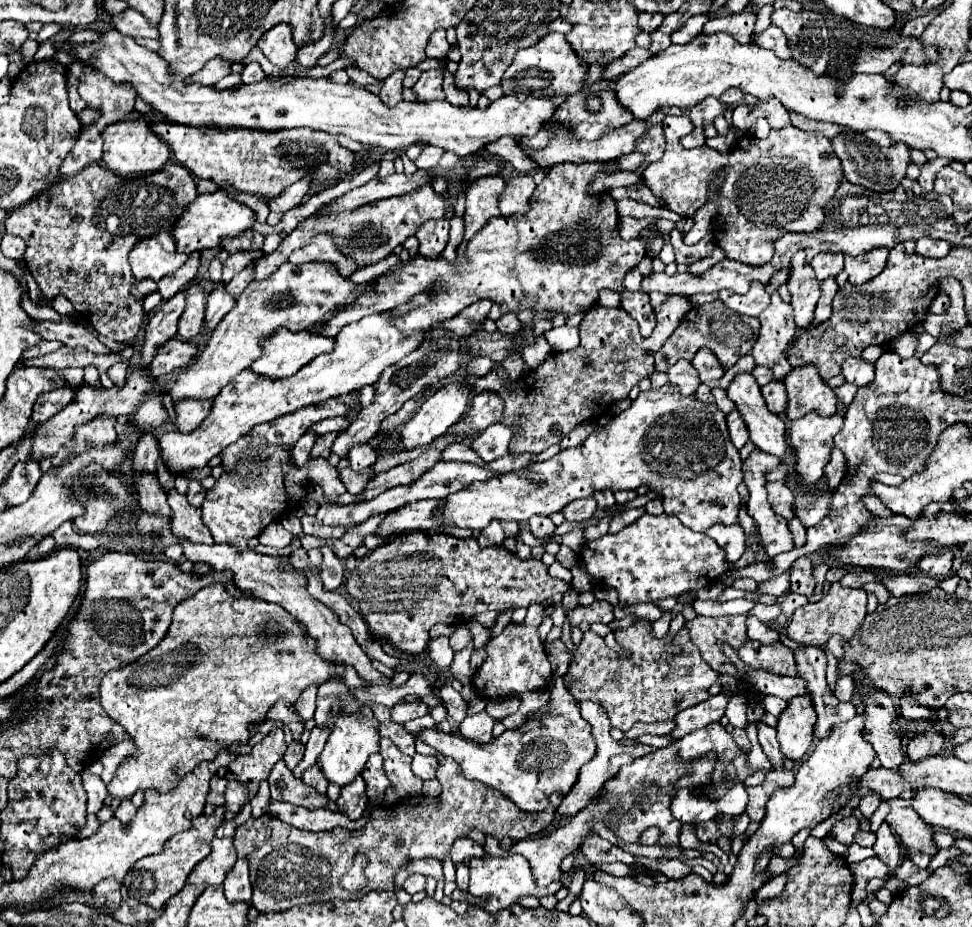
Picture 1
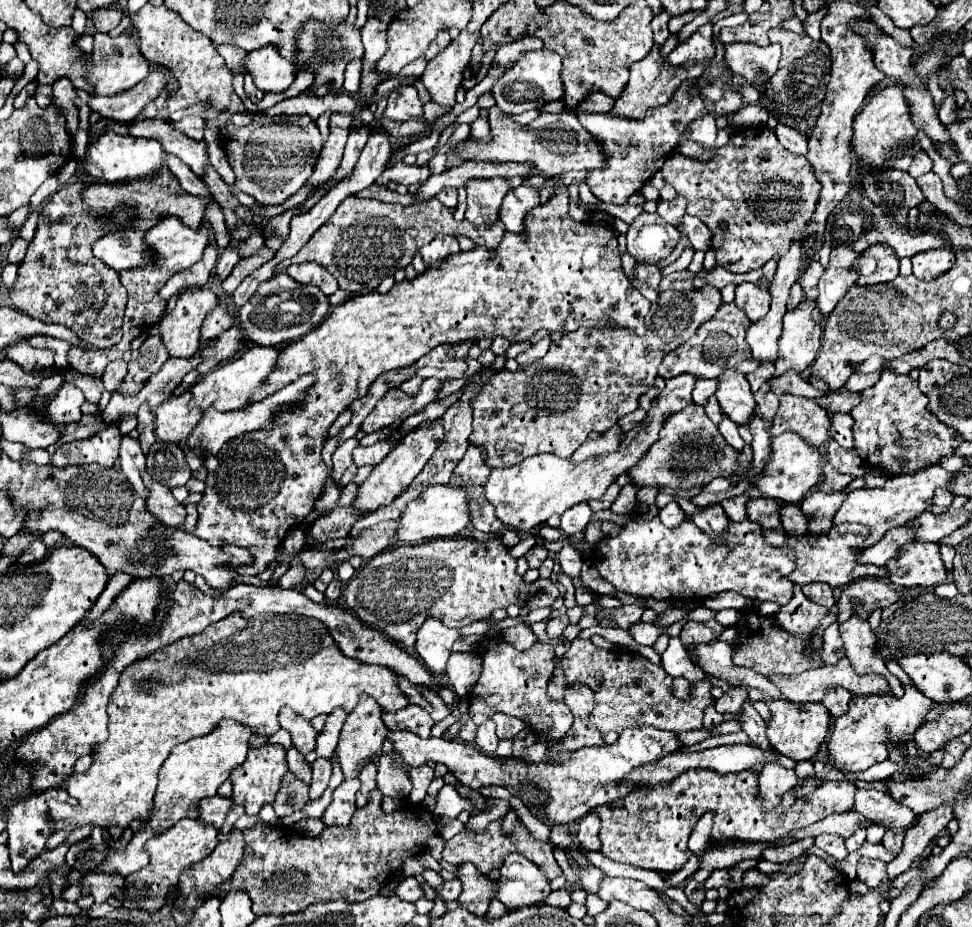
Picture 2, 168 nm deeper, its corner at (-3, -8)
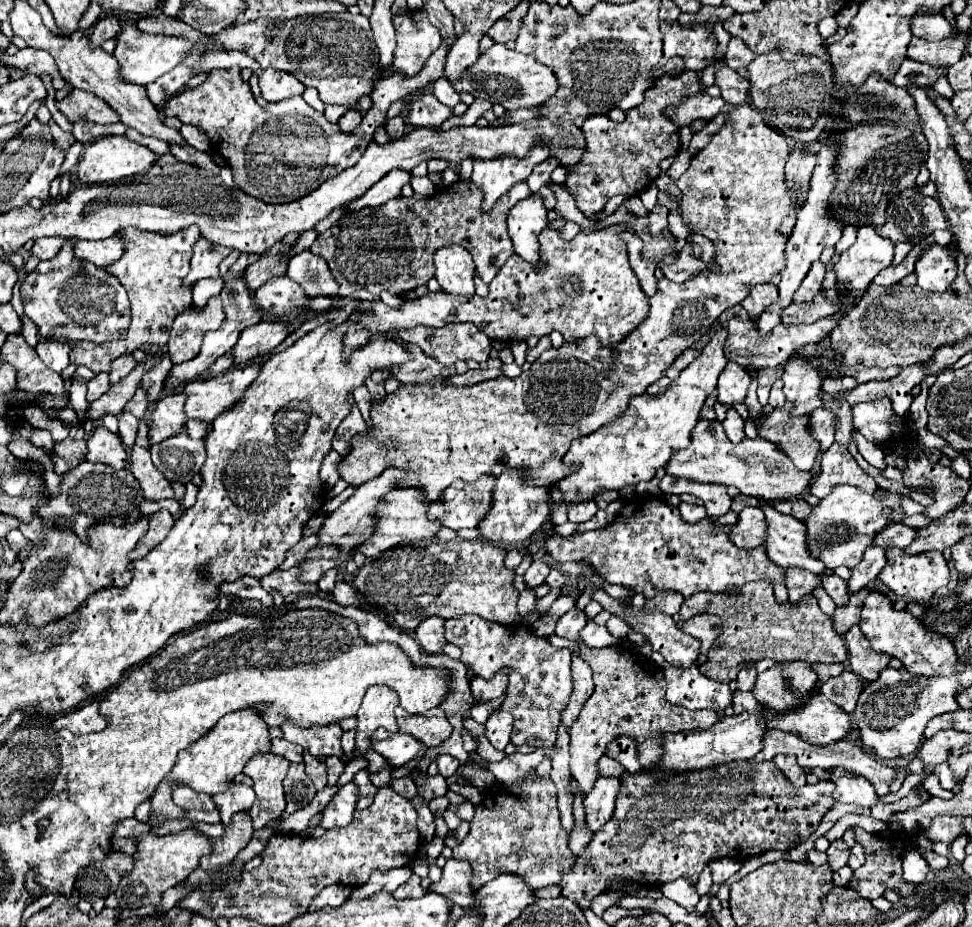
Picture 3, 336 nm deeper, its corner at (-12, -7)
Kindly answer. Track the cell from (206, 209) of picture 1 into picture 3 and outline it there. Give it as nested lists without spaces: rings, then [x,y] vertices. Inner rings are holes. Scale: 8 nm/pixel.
[[[192,225],[188,229],[182,229],[174,235],[160,235],[160,233],[148,233],[140,229],[124,229],[120,233],[124,241],[128,241],[124,257],[116,261],[116,265],[108,267],[106,271],[116,275],[120,283],[126,287],[130,303],[132,303],[132,323],[128,329],[128,335],[124,341],[112,341],[104,345],[76,345],[72,349],[72,363],[74,365],[86,365],[94,373],[98,371],[110,371],[110,363],[124,355],[132,353],[134,349],[140,349],[144,343],[160,345],[164,347],[168,341],[168,333],[172,327],[172,321],[178,313],[192,307],[192,289],[182,285],[182,279],[190,271],[190,257],[196,241],[202,237],[200,231]]]

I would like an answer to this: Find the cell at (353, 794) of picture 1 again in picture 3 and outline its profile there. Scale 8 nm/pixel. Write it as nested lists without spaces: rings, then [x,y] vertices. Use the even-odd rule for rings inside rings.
[[[350,781],[326,805],[320,825],[324,829],[350,825],[350,821],[354,817],[354,811],[356,811],[356,801],[358,801],[358,787],[356,787],[356,783]]]

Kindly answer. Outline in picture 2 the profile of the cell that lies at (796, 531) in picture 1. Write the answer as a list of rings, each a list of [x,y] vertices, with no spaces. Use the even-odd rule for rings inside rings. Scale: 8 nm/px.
[[[783,504],[779,508],[779,518],[781,518],[783,530],[789,530],[795,536],[801,536],[803,534],[803,526],[807,526],[807,518],[801,512],[799,504]]]

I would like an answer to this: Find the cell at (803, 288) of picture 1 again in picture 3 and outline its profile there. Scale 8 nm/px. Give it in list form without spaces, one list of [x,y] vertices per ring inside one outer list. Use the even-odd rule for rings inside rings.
[[[806,355],[790,357],[786,361],[782,381],[784,381],[786,399],[794,403],[792,415],[810,415],[816,407],[822,405],[822,401],[818,399],[822,381]]]

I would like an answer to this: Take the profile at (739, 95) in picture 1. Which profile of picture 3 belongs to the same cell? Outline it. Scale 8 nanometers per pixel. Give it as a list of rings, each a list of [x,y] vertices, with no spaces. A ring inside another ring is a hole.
[[[700,93],[700,97],[688,97],[688,101],[680,105],[680,109],[672,109],[672,117],[676,117],[676,121],[682,121],[682,125],[688,125],[696,119],[716,117],[724,105],[726,101],[722,97],[714,99],[706,93]]]

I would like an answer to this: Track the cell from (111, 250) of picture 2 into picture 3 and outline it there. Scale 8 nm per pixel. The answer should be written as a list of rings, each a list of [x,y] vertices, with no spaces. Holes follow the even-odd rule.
[[[108,237],[104,241],[78,241],[74,253],[76,257],[84,257],[98,267],[108,267],[124,255],[124,239]]]

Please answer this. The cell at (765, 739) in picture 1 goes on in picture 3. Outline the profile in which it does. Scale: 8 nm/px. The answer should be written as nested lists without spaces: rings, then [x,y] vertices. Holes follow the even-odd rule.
[[[734,693],[734,711],[746,711],[746,713],[756,713],[756,709],[762,709],[762,705],[756,703],[752,693]]]

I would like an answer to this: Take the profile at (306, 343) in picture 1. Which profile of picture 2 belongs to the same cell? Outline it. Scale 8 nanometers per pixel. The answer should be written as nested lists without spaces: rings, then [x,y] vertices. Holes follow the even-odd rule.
[[[255,346],[255,348],[249,348],[245,354],[241,354],[241,358],[235,358],[235,360],[229,360],[229,362],[217,366],[209,374],[205,374],[195,386],[187,388],[193,396],[191,406],[195,406],[199,410],[207,410],[209,406],[215,406],[217,410],[223,410],[223,412],[243,408],[249,402],[253,390],[267,380],[267,374],[271,374],[271,370],[275,370],[277,356],[279,356],[277,348]]]

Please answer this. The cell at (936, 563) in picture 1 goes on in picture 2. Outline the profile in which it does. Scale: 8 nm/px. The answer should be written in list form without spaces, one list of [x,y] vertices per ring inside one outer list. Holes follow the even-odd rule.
[[[907,542],[899,554],[885,564],[889,582],[897,588],[933,588],[945,582],[945,566],[941,562],[939,546],[925,542]]]

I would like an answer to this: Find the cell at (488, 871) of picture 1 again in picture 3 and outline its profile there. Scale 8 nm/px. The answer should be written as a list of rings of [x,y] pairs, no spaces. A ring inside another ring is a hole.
[[[448,859],[446,865],[442,867],[444,875],[438,883],[432,883],[430,889],[450,897],[456,905],[472,907],[476,903],[474,899],[474,887],[470,885],[470,879],[474,877],[472,865],[468,861],[458,861],[458,859]]]

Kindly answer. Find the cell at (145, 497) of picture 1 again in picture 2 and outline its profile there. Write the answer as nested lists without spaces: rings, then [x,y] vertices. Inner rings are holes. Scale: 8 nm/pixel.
[[[131,436],[121,438],[119,464],[121,464],[121,470],[127,476],[127,480],[133,484],[135,492],[141,494],[143,498],[147,498],[147,488],[143,486],[143,480],[141,480],[141,472],[145,470],[145,456],[141,452],[139,442],[133,440]]]

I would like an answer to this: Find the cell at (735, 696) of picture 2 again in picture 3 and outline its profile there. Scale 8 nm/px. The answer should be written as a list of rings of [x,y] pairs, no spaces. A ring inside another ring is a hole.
[[[744,667],[736,677],[736,691],[752,691],[756,685],[756,669]]]

